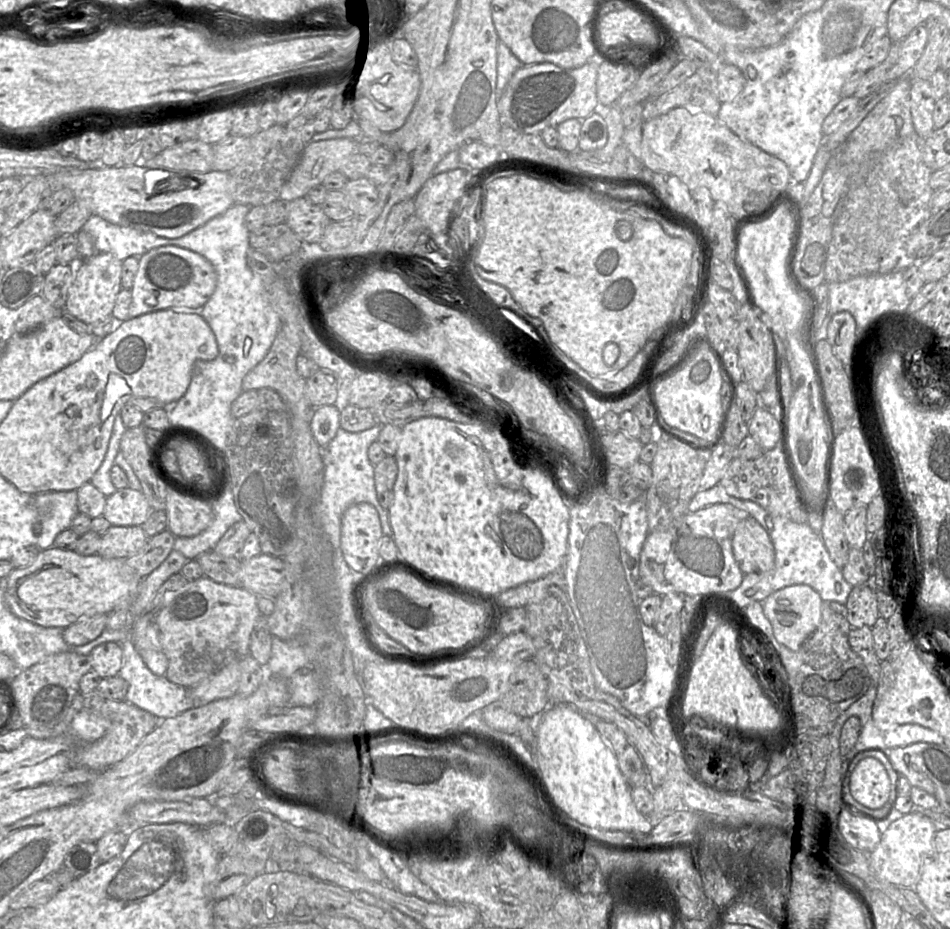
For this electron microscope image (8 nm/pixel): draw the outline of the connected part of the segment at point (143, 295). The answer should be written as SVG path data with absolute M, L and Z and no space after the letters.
M175 245L154 248L139 258L139 269L131 287L130 318L173 308L200 311L215 291L217 274L200 254Z

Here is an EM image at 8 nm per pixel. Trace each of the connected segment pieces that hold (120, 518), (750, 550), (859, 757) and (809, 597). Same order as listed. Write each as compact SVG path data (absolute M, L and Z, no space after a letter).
M125 488L107 497L103 517L112 526L142 526L151 511L152 507L142 491Z
M752 517L740 522L732 551L743 574L764 573L774 567L775 552L767 531Z
M880 750L858 753L848 768L843 780L843 795L850 808L856 809L874 820L883 820L895 808L899 773L894 769L889 757Z
M793 584L774 591L761 604L776 641L797 651L820 624L822 602L818 592L810 586Z

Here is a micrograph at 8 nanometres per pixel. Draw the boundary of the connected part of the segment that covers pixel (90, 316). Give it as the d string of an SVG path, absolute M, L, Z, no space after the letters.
M97 253L75 265L73 282L63 311L86 324L93 325L112 315L114 304L121 286L122 261L109 253Z

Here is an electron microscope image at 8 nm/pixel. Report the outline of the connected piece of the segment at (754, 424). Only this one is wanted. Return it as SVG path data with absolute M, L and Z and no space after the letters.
M757 407L749 423L748 434L763 451L774 449L783 444L783 421L780 417L777 420L764 408Z

